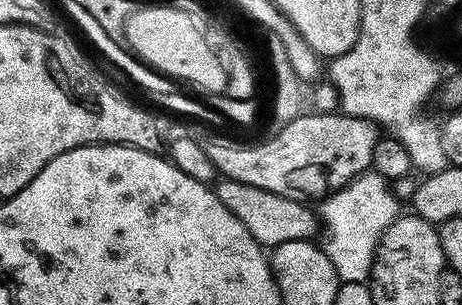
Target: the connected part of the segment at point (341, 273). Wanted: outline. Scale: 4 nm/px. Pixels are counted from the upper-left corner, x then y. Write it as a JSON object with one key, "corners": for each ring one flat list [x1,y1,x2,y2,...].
{"corners":[[366,171,360,177,354,178,346,186,327,195,319,203,318,216,321,225,326,230,324,249,333,268,336,269,339,281,366,282,372,271,374,251,381,234,399,215,400,202,391,190,387,179]]}

